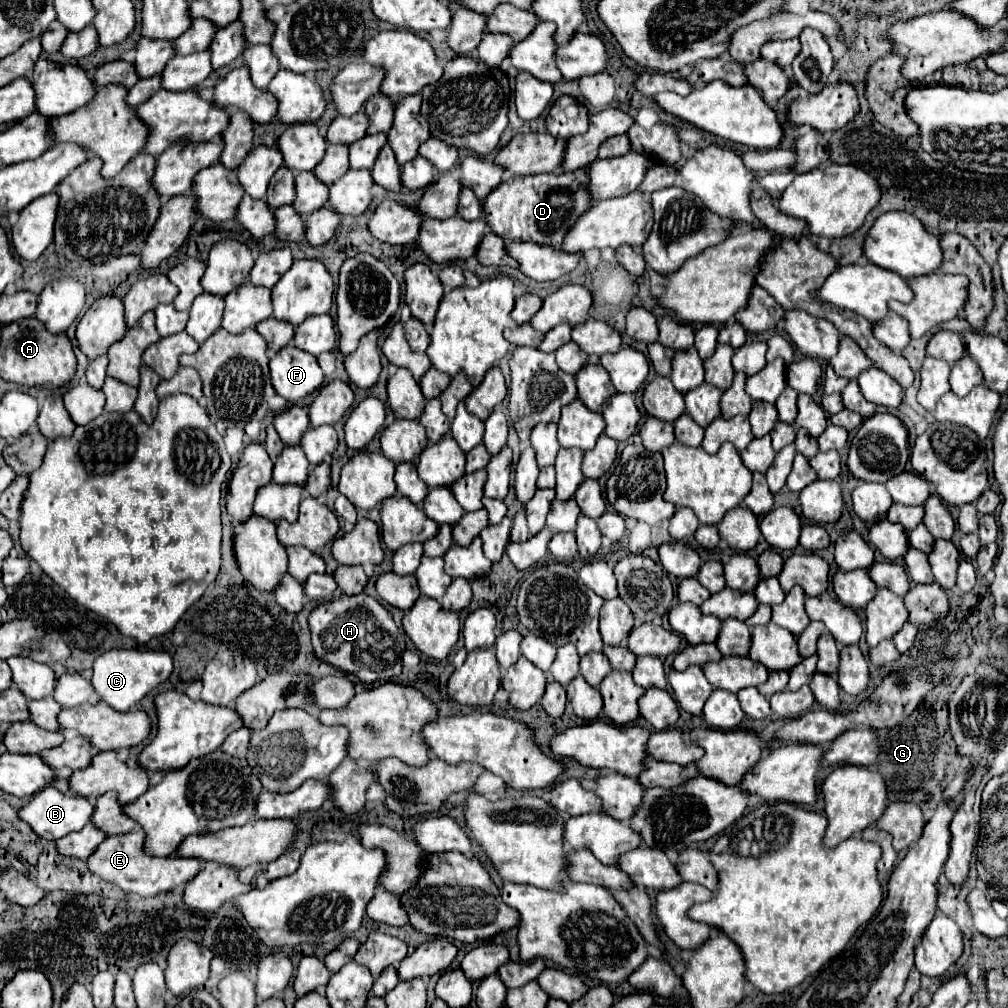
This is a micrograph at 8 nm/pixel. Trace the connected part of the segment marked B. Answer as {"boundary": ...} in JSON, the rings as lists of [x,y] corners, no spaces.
{"boundary":[[[47,786],[39,790],[29,804],[25,804],[19,812],[19,818],[31,826],[33,832],[47,840],[59,840],[71,832],[81,830],[85,824],[89,824],[89,818],[93,814],[93,804],[87,798],[73,796],[73,794],[61,794],[57,788]]]}

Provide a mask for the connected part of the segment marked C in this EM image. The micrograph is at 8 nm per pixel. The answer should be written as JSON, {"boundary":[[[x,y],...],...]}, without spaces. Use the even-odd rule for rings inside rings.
{"boundary":[[[109,650],[101,654],[93,662],[93,678],[91,684],[99,698],[107,702],[117,712],[131,710],[147,692],[151,692],[157,684],[165,682],[173,672],[173,662],[167,652],[151,652],[151,650]]]}

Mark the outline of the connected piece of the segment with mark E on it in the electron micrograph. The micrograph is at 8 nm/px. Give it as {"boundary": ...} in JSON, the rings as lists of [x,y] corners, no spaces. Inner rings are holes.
{"boundary":[[[141,832],[109,836],[87,858],[87,868],[95,876],[115,884],[123,892],[133,892],[139,896],[155,896],[155,894],[167,892],[175,886],[185,886],[197,874],[199,866],[201,866],[201,860],[145,856],[145,852],[141,852]]]}

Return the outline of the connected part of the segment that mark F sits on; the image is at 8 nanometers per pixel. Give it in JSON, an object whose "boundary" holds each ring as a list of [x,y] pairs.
{"boundary":[[[295,346],[283,348],[269,362],[273,388],[289,404],[297,404],[305,396],[323,386],[323,370],[315,356],[301,352]]]}

